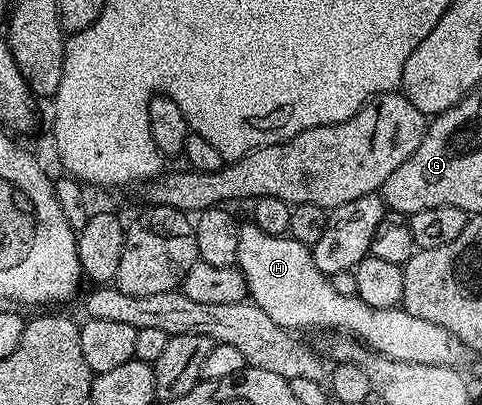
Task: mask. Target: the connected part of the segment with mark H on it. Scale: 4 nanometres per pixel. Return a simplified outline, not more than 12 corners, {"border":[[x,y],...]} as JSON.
{"border":[[243,223],[250,300],[288,331],[335,329],[390,361],[465,346],[402,307],[341,295],[312,246]]}

